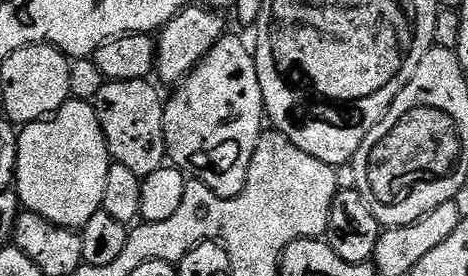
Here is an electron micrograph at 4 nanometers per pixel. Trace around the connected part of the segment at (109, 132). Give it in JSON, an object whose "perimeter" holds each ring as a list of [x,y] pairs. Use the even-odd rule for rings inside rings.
{"perimeter":[[[145,78],[104,81],[101,92],[97,92],[93,103],[112,159],[118,165],[129,168],[129,172],[141,180],[160,170],[168,161],[163,131],[165,98],[164,95],[159,95],[158,88],[160,89],[154,81]]]}

